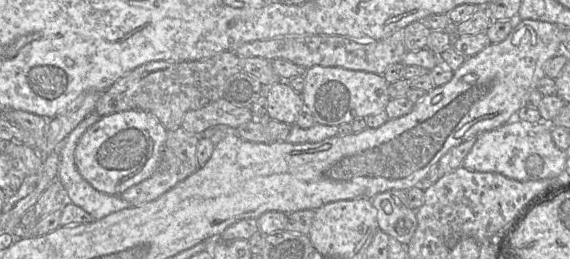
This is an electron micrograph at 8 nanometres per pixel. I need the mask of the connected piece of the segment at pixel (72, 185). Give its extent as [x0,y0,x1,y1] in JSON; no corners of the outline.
[58,112,132,220]

